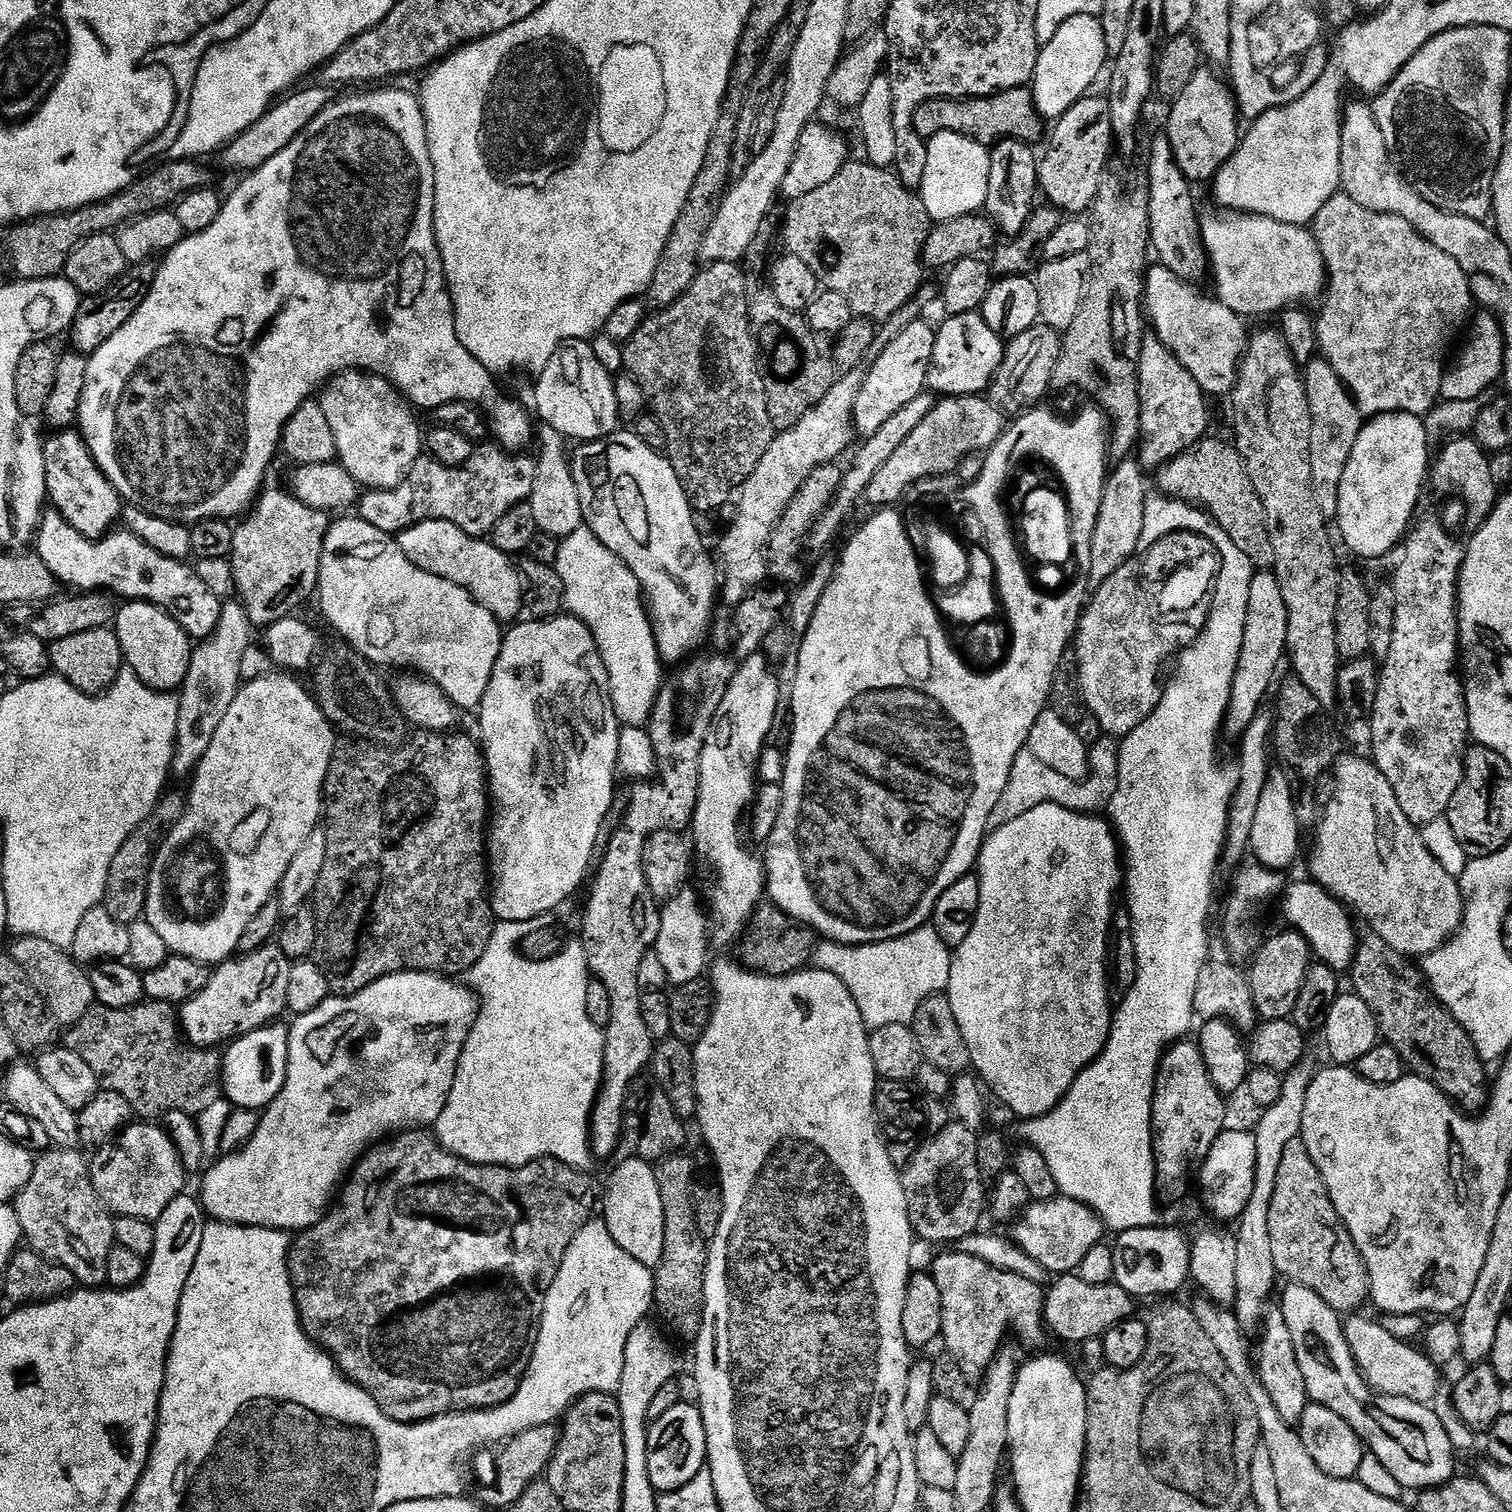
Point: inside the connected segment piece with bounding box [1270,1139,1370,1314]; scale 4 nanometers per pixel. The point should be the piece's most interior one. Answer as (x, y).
(1311, 1246)

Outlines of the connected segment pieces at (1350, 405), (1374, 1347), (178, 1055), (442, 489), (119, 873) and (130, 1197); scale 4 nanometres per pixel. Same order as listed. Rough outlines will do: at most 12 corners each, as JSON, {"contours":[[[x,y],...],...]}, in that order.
{"contours":[[[1334,366],[1303,369],[1310,471],[1322,514],[1335,517],[1362,425]],[[1347,1317],[1365,1382],[1383,1396],[1431,1405],[1441,1369],[1427,1352]],[[173,1005],[93,1006],[62,1040],[140,1118],[199,1116],[222,1056]],[[496,442],[451,468],[422,454],[358,515],[393,534],[441,520],[487,537],[538,466]],[[165,791],[110,862],[102,905],[114,922],[143,917],[160,843],[182,818]],[[159,1123],[95,1149],[94,1190],[113,1217],[155,1222],[185,1191]]]}

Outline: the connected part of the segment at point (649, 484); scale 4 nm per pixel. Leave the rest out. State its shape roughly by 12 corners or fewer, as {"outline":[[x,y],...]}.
{"outline":[[635,431],[570,459],[585,525],[638,578],[661,661],[722,588],[667,455]]}

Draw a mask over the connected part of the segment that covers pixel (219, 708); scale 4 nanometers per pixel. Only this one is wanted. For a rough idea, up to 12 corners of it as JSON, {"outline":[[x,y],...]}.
{"outline":[[225,603],[193,647],[178,692],[173,777],[195,772],[242,687],[254,644],[243,604]]}

